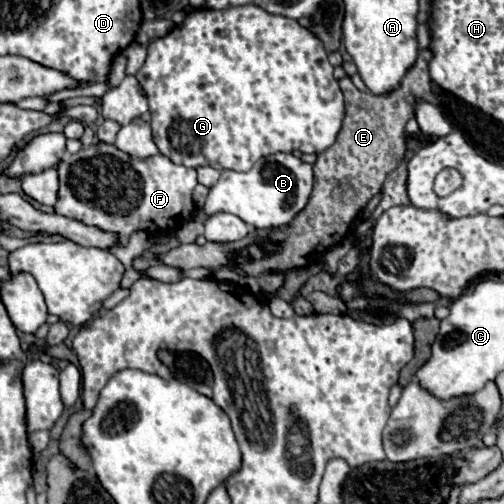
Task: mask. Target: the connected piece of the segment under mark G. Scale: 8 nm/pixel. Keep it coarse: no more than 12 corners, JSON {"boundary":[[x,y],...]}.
{"boundary":[[200,8],[136,74],[158,150],[248,172],[320,154],[344,100],[322,42]]}

